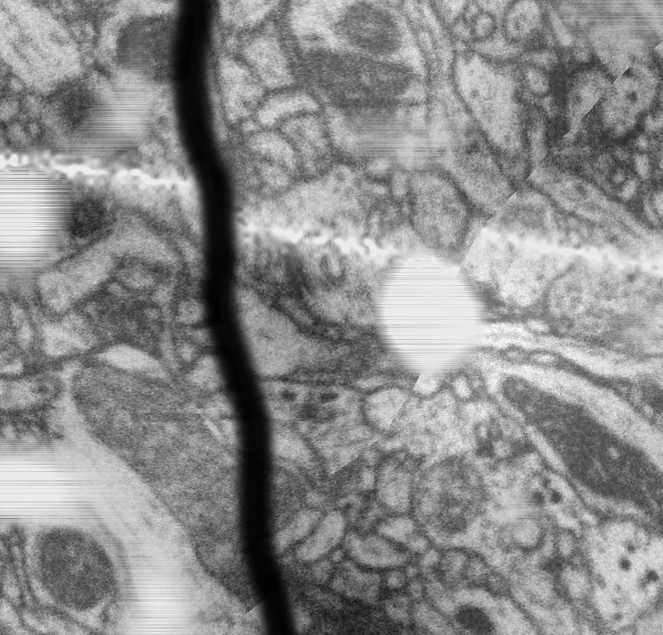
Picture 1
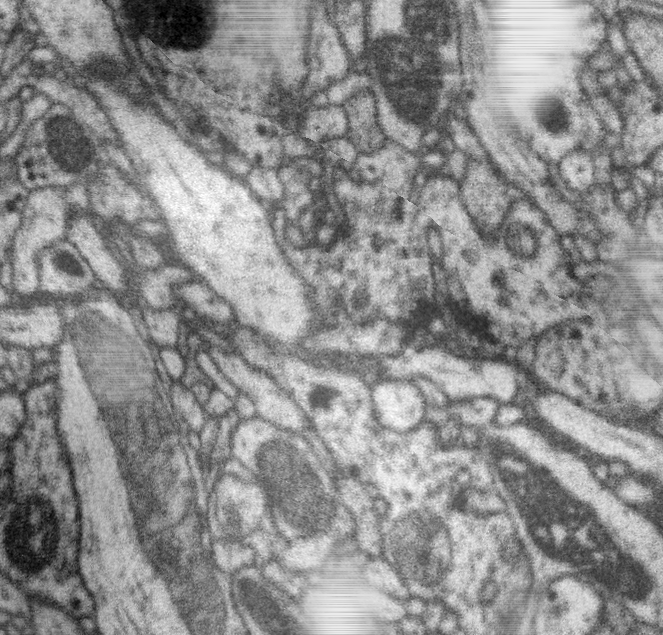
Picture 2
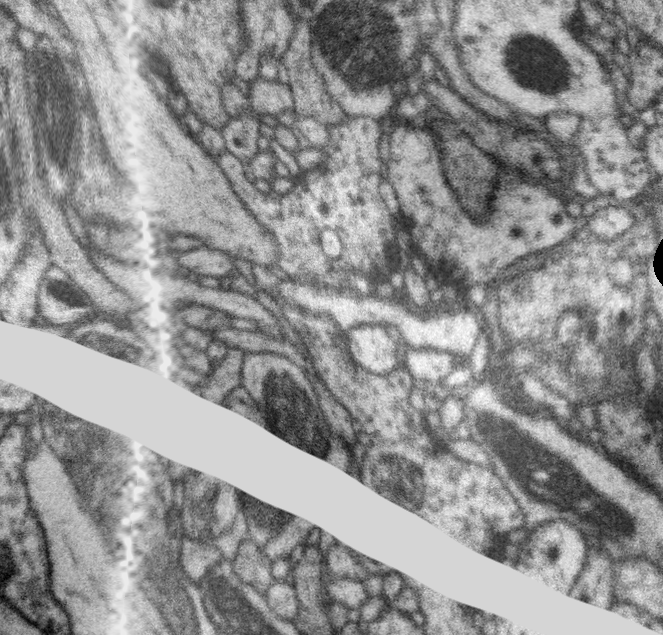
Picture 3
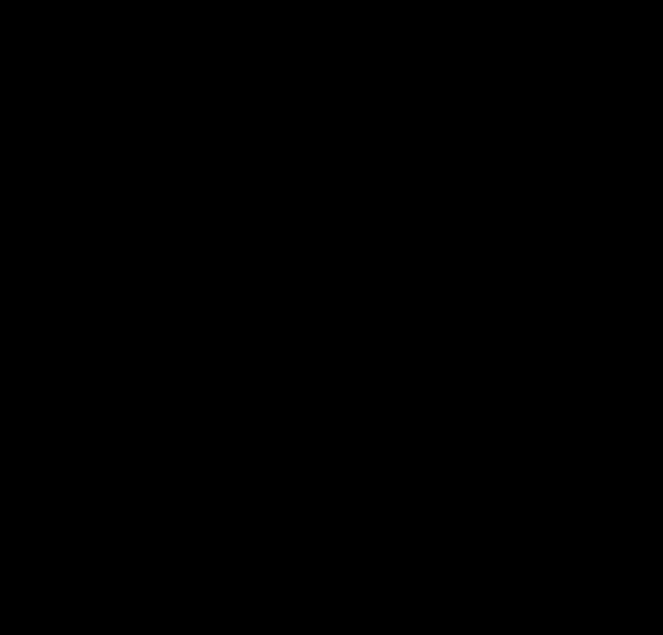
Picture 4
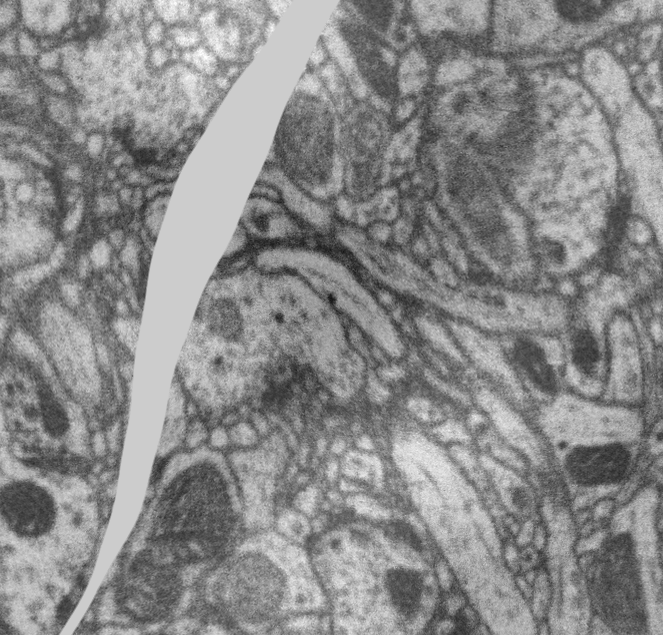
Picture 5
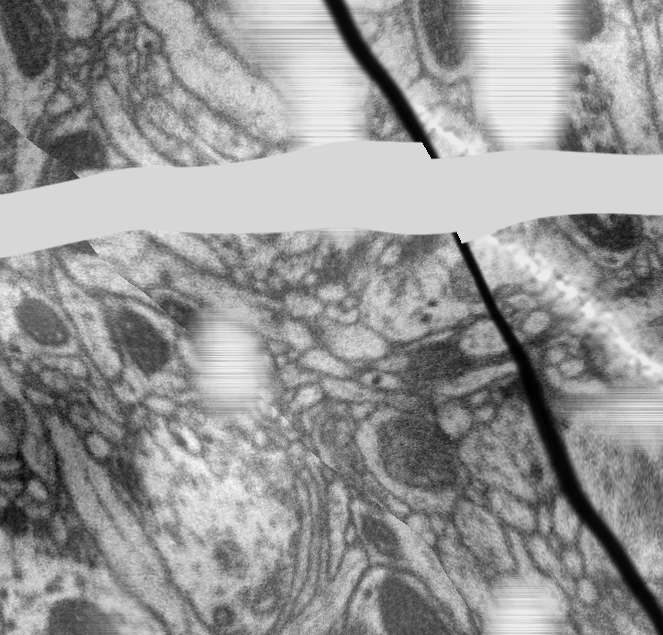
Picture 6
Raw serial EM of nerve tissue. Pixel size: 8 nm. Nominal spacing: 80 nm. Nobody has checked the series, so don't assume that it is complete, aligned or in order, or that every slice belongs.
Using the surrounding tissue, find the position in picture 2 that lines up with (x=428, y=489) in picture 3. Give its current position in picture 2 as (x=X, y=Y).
(x=450, y=545)

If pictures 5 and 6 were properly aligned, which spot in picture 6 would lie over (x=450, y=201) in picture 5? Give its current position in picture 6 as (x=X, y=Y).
(x=282, y=471)

